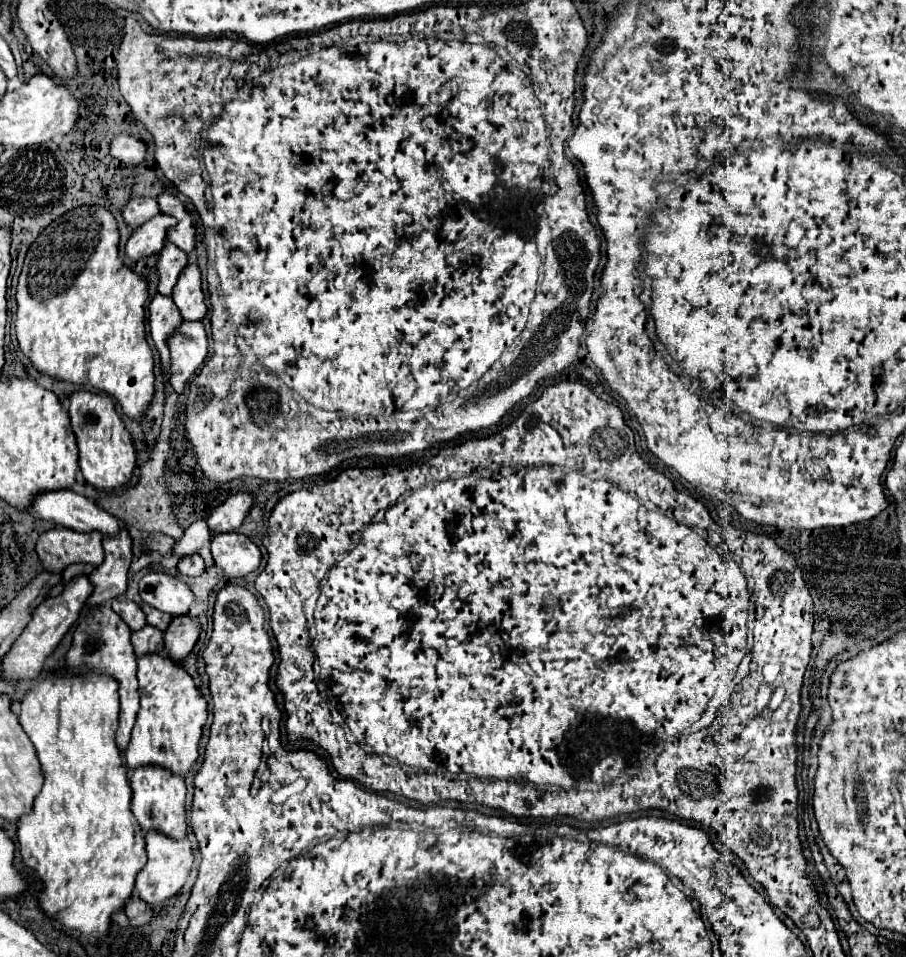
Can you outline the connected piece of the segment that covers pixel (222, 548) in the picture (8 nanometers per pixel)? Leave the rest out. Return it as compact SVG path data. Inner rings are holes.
M219 533L211 537L211 555L227 577L245 577L261 563L259 547L245 535Z

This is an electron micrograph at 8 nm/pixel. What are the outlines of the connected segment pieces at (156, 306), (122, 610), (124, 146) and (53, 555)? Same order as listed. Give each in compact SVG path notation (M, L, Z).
M157 293L151 303L149 303L149 327L151 327L151 339L159 351L161 357L161 373L163 373L163 381L169 381L169 335L173 337L173 333L179 329L181 325L181 313L177 309L177 305L173 303L171 297L165 297L161 293Z
M113 599L111 607L113 607L113 611L115 611L117 615L121 615L121 619L123 619L133 631L137 631L137 629L141 629L141 627L145 625L145 613L141 611L141 607L139 607L137 603L133 603L133 601L129 601L129 599Z
M119 135L111 143L111 155L125 165L141 165L147 155L147 145L131 135Z
M53 527L39 535L37 555L43 569L51 573L63 571L71 563L101 565L103 547L101 533L79 533L65 527Z

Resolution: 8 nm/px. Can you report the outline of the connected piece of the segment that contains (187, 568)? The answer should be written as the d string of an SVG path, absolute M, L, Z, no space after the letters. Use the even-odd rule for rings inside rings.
M189 555L189 557L179 559L177 569L185 577L195 577L195 575L201 575L205 571L205 563L203 563L201 555Z

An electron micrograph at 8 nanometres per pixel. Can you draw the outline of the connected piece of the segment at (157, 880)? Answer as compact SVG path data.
M149 831L145 835L145 843L147 843L147 863L141 869L141 873L137 873L137 881L135 881L135 893L147 901L149 905L153 903L161 903L165 899L171 899L173 895L179 893L179 889L183 887L189 871L191 871L191 863L193 863L193 853L191 853L191 843L189 839L181 839L181 841L173 841L171 837L165 837L165 833L157 833L157 831Z

